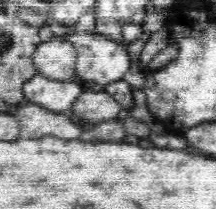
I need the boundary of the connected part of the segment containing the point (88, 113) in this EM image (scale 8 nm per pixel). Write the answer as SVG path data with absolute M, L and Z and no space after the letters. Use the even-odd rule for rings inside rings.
M88 88L72 103L69 112L74 120L90 121L94 124L117 119L119 113L120 105L108 92L96 92Z

